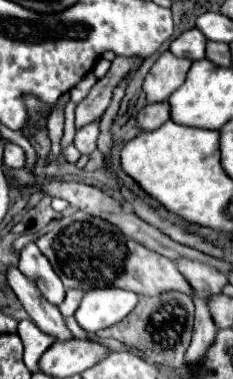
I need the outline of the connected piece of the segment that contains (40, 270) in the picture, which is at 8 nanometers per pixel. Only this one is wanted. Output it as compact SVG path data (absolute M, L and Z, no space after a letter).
M30 243L20 251L18 269L26 275L28 281L38 287L38 291L44 295L44 299L48 299L48 303L60 305L64 301L66 289L48 259L44 259L40 249L36 247L36 243Z

